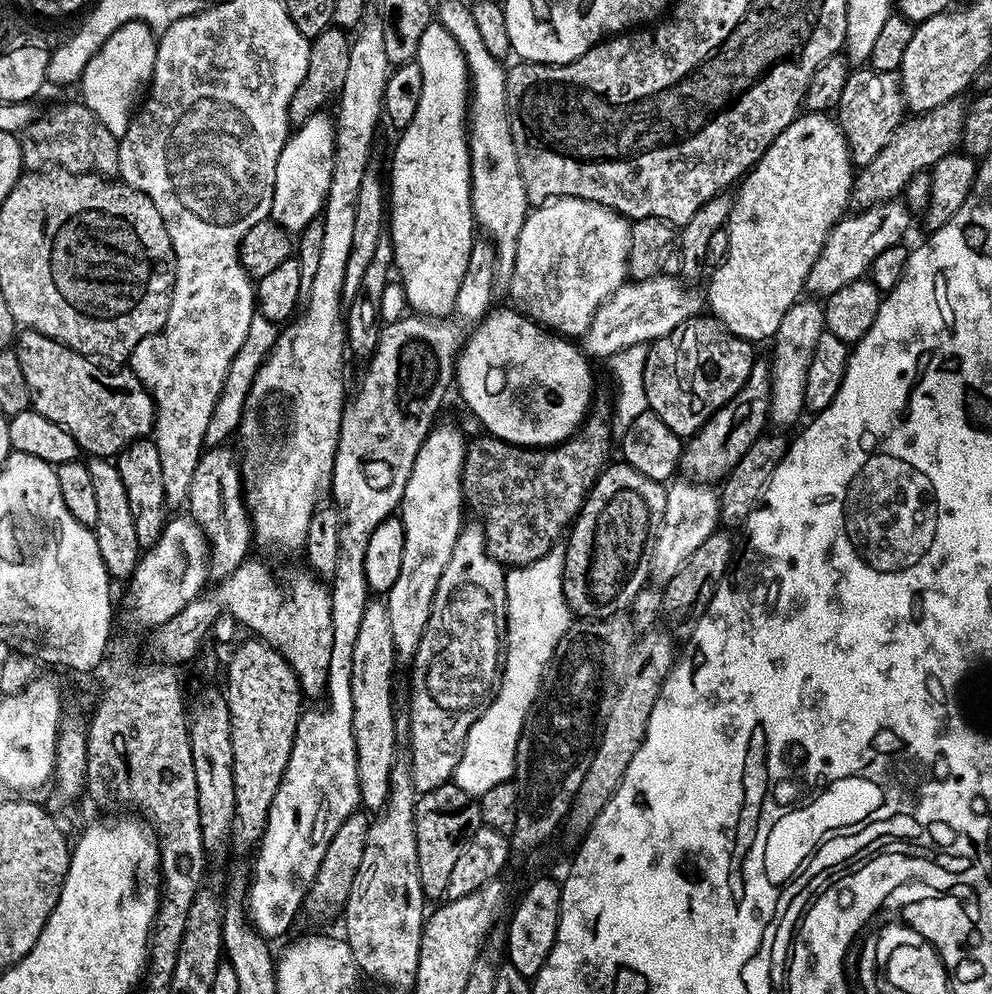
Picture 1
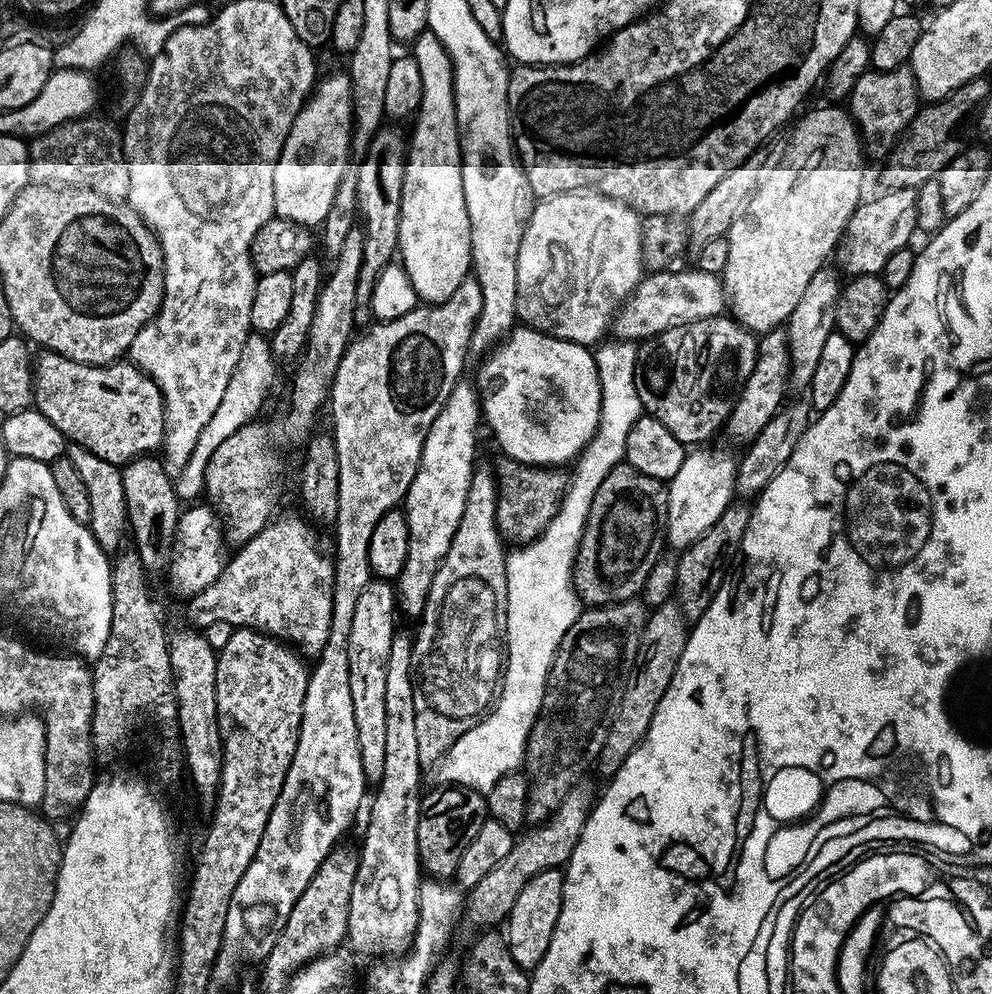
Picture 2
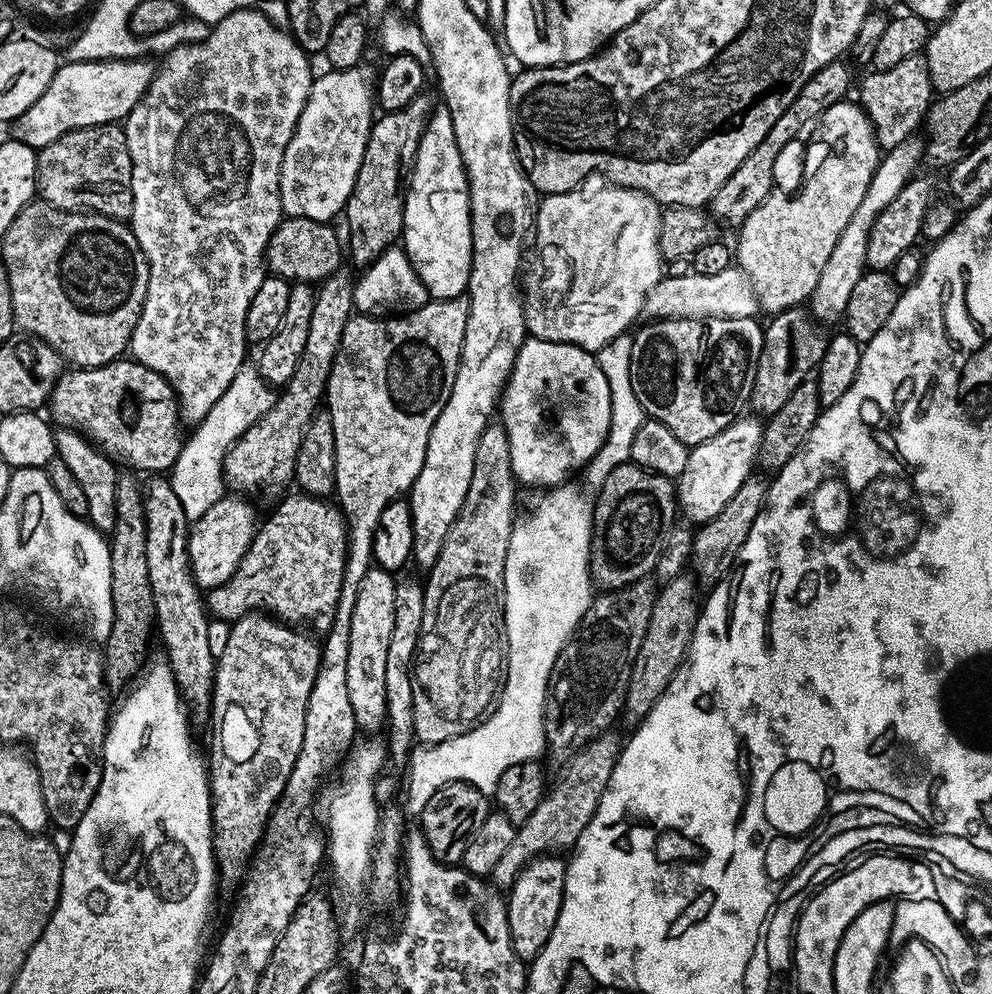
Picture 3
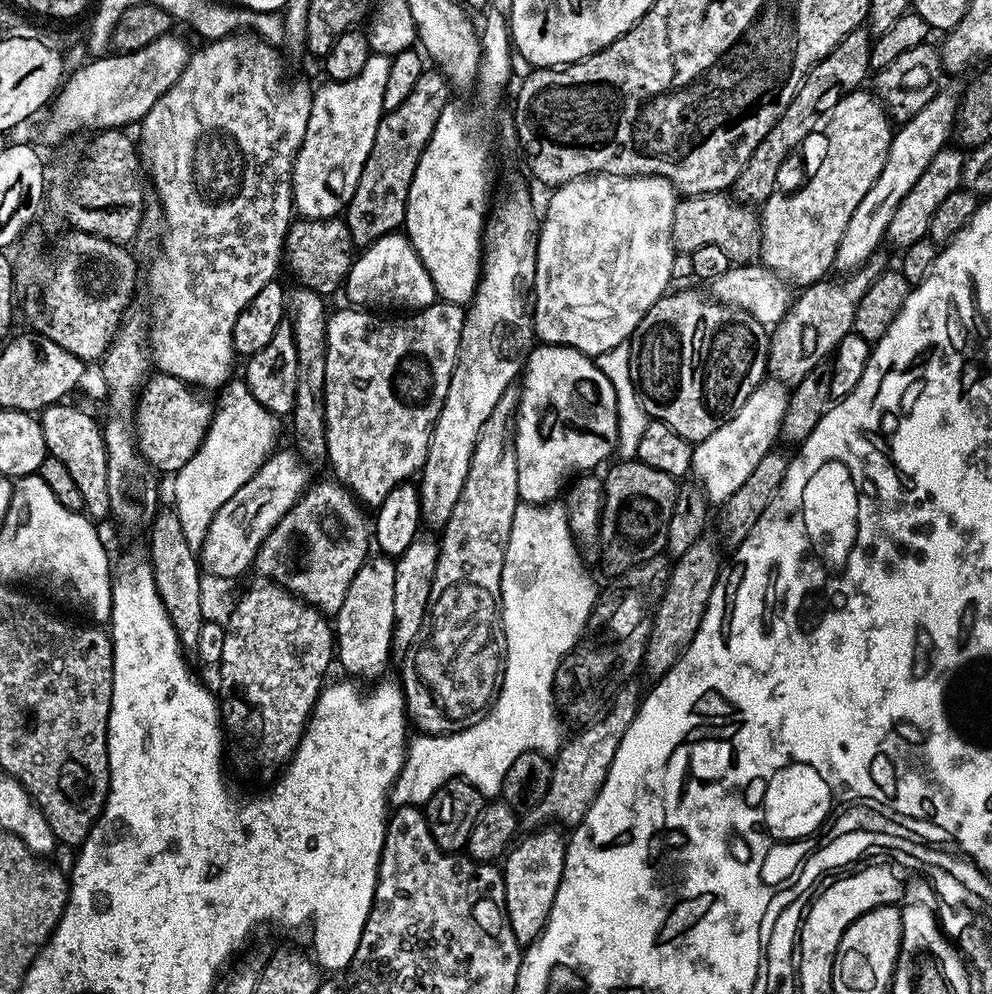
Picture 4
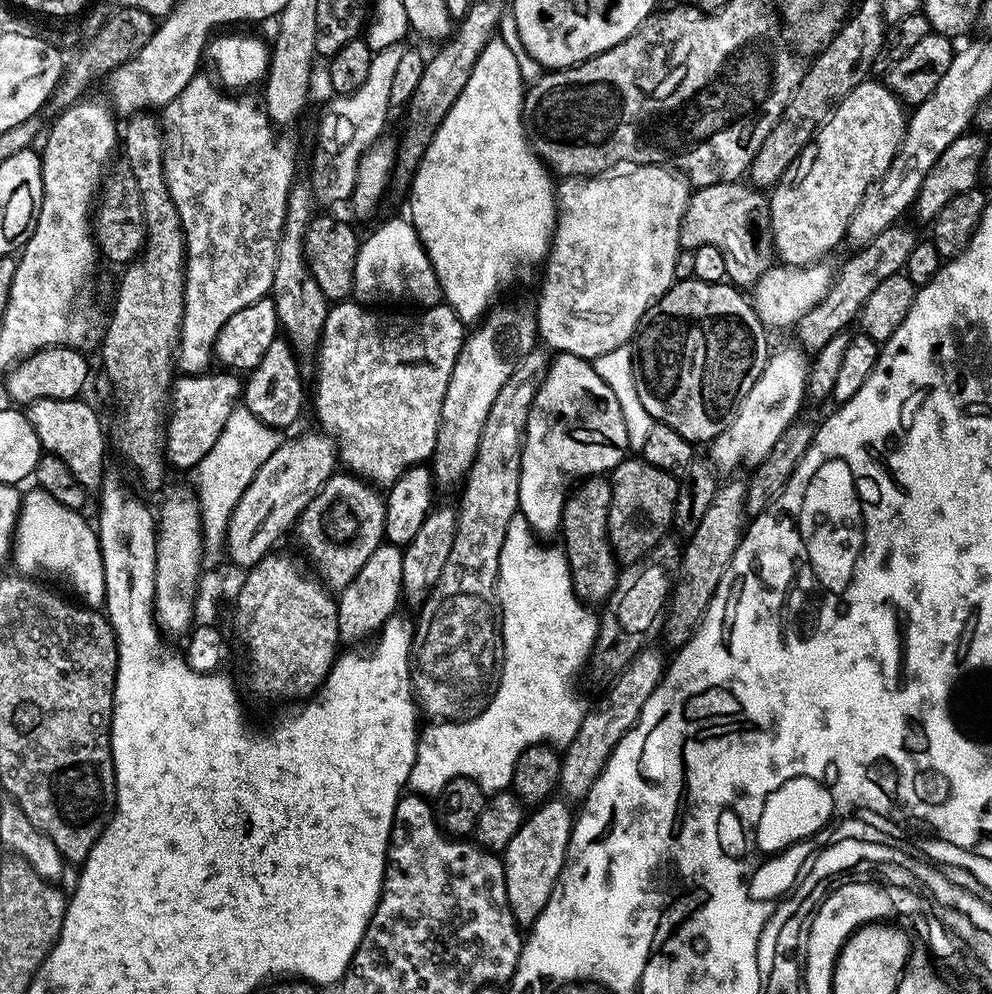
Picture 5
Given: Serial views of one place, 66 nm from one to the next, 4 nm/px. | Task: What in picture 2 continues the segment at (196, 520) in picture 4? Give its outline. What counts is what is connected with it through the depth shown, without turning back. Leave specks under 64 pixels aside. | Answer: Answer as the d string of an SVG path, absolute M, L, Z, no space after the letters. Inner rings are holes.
M250 334L242 346L242 354L238 354L238 366L234 366L234 374L230 378L230 386L226 386L226 394L222 394L222 402L218 410L210 417L210 422L198 434L198 446L194 446L194 454L190 454L190 462L186 462L184 471L175 477L176 494L181 501L192 502L197 499L196 495L204 492L204 475L206 466L210 462L210 456L218 445L230 438L234 430L238 430L246 423L255 421L261 415L260 407L268 396L268 383L278 367L277 361L272 354L272 346L269 337L264 334Z

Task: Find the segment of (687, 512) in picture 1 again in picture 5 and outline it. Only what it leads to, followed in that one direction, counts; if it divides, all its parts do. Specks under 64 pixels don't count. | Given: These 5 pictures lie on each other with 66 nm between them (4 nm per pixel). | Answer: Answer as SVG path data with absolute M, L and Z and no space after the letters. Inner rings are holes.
M780 348L769 355L766 366L742 402L735 418L728 423L722 434L710 442L710 459L717 469L736 468L739 464L755 466L770 454L774 442L782 438L782 430L801 415L800 403L805 403L808 386L809 357L803 348Z

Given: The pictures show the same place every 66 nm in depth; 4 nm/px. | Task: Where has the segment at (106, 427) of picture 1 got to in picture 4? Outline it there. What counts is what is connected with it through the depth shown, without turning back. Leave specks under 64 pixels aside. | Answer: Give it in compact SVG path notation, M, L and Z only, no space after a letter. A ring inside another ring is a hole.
M157 371L149 375L134 413L136 445L151 468L157 473L174 474L186 466L204 441L212 421L214 404L203 400L201 393L191 384L184 384L170 374Z

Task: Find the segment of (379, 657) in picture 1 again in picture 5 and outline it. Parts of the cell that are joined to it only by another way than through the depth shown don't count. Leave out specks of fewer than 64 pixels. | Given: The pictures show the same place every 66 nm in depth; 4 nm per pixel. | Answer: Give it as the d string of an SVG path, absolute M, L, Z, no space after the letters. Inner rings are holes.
M387 542L378 546L370 558L366 558L362 570L354 574L354 580L339 589L336 609L341 641L364 640L375 637L387 620L397 613L396 603L402 600L402 558L403 551L397 545Z

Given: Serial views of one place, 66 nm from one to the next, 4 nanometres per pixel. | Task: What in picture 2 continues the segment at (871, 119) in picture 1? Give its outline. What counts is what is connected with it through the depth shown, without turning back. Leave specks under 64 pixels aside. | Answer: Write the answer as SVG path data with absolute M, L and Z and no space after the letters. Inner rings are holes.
M905 66L898 70L886 70L878 72L869 70L862 74L862 78L858 78L858 82L854 82L854 90L846 101L847 111L850 113L852 121L856 123L856 130L860 134L863 147L868 148L876 156L887 157L889 153L895 149L898 141L905 135L907 126L918 111L918 93L916 90L916 79L912 73L911 67Z

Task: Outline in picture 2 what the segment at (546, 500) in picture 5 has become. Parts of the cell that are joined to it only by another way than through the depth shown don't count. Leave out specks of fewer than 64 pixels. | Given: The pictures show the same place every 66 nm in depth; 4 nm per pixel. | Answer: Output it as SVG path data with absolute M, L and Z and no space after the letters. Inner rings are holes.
M517 326L484 358L474 384L478 389L483 419L492 427L503 455L519 464L533 466L564 466L567 460L575 461L596 435L600 421L602 394L595 355L585 345L559 340L527 326Z

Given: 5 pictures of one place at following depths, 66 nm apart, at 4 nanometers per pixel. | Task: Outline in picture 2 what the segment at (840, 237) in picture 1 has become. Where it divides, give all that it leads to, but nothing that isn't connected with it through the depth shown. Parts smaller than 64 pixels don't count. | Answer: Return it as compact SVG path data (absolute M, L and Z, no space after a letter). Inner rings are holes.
M894 188L881 193L881 196L876 196L873 200L865 199L857 206L848 223L848 231L842 240L842 252L844 248L844 268L848 271L849 277L883 273L886 262L890 262L892 255L898 254L898 250L909 247L913 243L912 236L917 235L916 188Z

